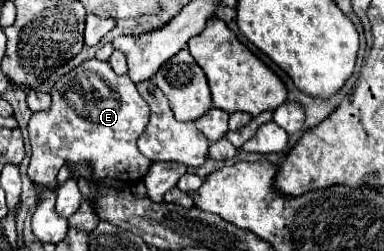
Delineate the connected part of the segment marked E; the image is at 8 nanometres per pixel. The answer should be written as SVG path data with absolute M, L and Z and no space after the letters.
M89 59L63 75L51 91L51 109L33 113L29 139L33 147L29 179L51 191L57 189L57 173L67 163L87 165L95 181L111 177L125 183L141 181L151 161L137 151L137 139L149 121L149 105L129 77L119 77L103 61Z

